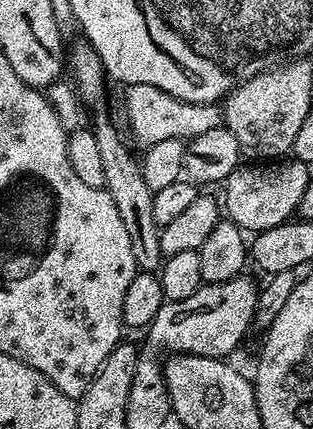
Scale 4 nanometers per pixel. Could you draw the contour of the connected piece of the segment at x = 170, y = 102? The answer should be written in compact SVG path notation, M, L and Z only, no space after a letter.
M128 85L124 93L127 93L123 97L123 105L127 108L127 125L143 147L161 143L161 139L177 139L186 143L197 135L205 135L205 131L213 131L223 125L223 110L218 104L185 103L148 85Z

